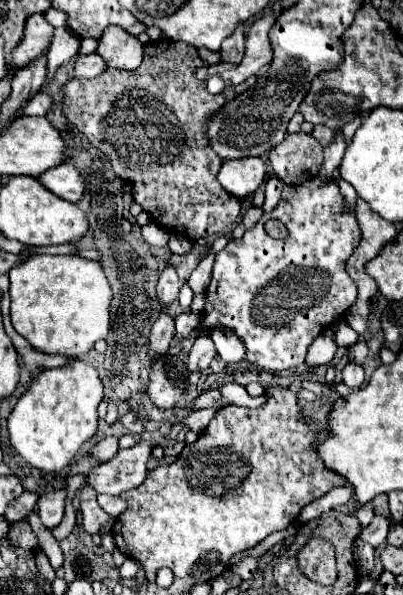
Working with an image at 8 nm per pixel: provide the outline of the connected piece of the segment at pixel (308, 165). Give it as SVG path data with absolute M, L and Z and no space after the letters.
M304 131L288 133L284 141L270 151L274 175L288 185L304 183L318 175L322 159L322 145Z

